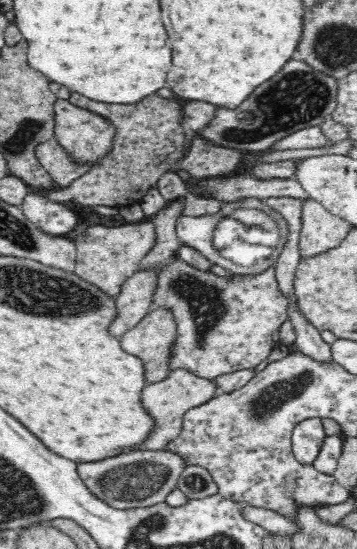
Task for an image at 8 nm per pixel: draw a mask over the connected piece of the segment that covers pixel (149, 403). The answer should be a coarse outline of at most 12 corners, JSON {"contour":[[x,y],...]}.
{"contour":[[184,368],[140,394],[153,427],[131,450],[166,449],[191,408],[215,397]]}

